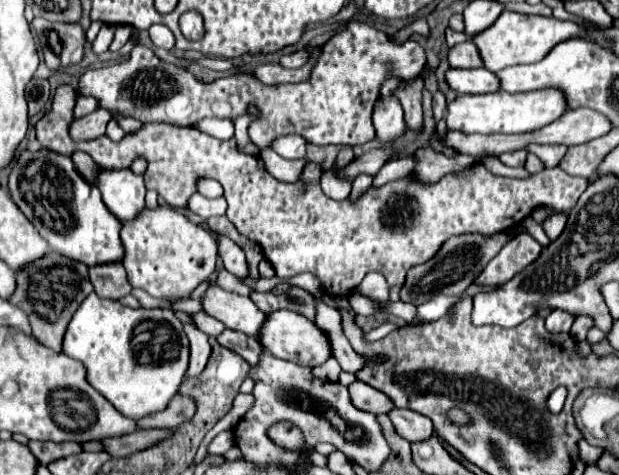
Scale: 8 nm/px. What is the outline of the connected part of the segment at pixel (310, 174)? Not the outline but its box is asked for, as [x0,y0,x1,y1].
[36,85,588,297]

